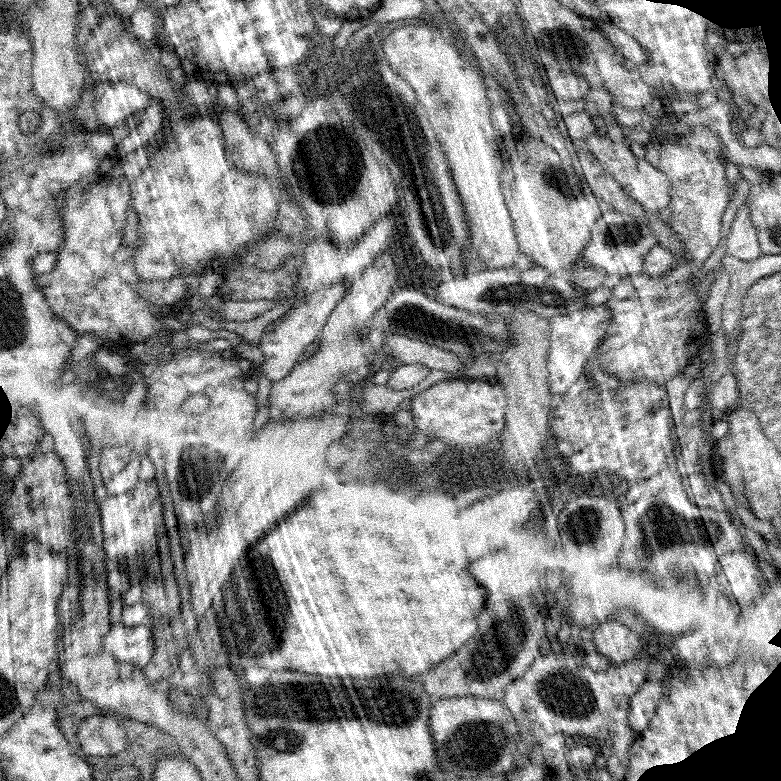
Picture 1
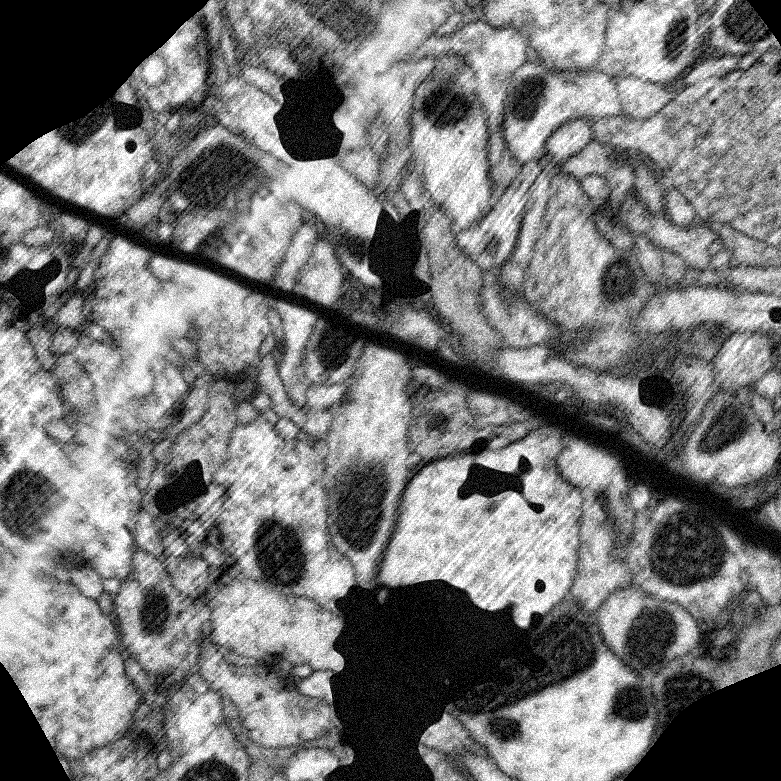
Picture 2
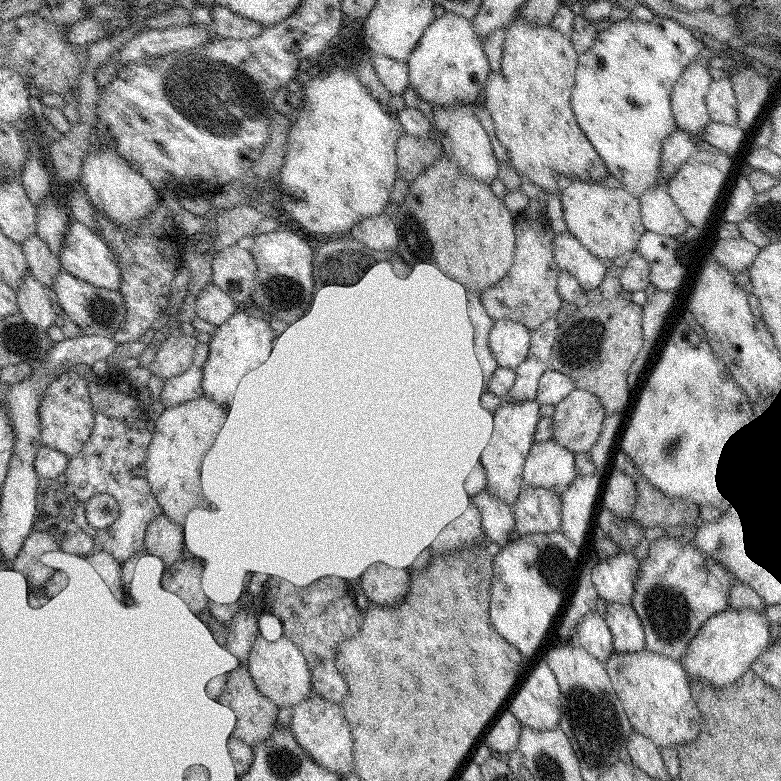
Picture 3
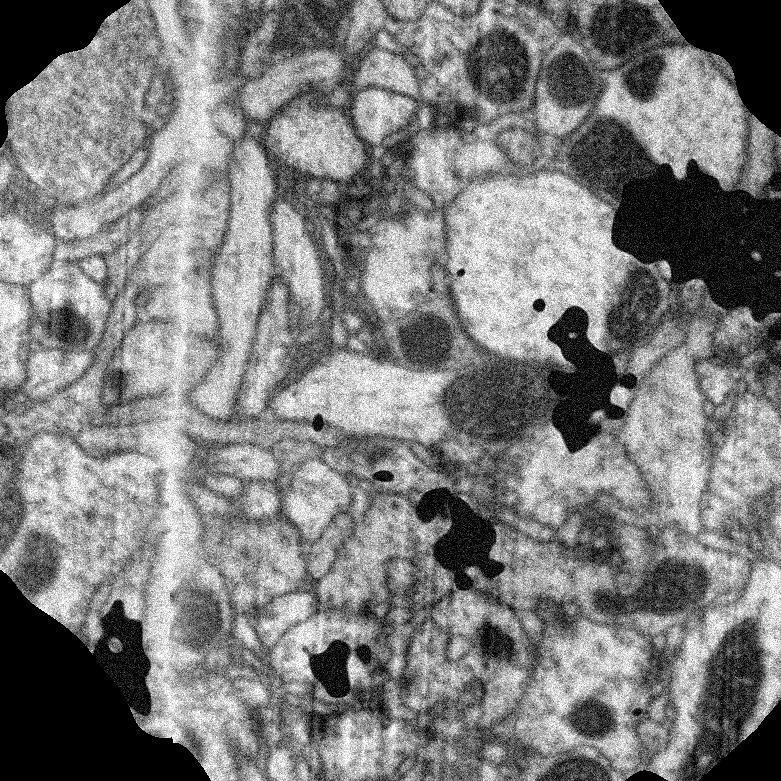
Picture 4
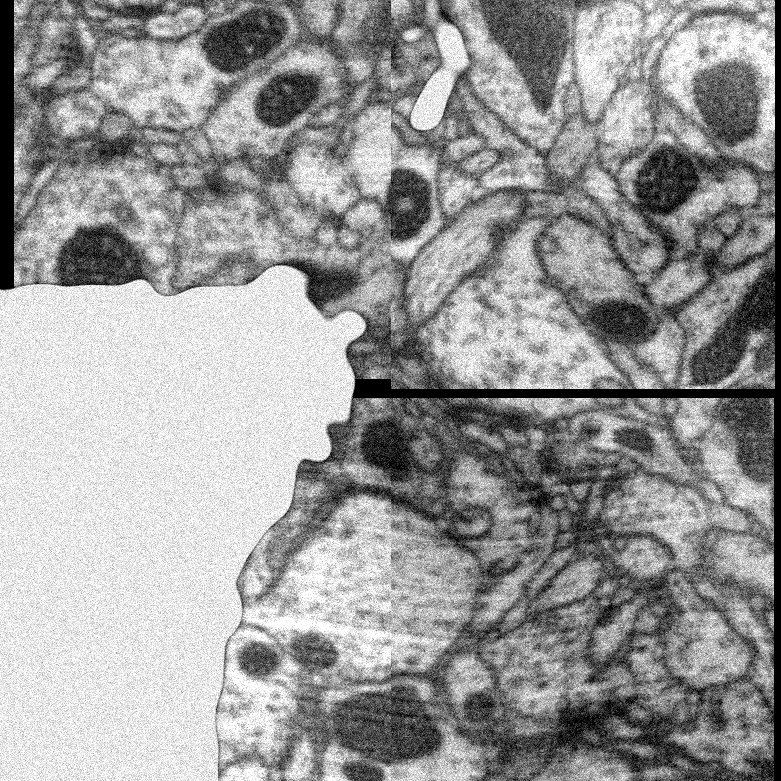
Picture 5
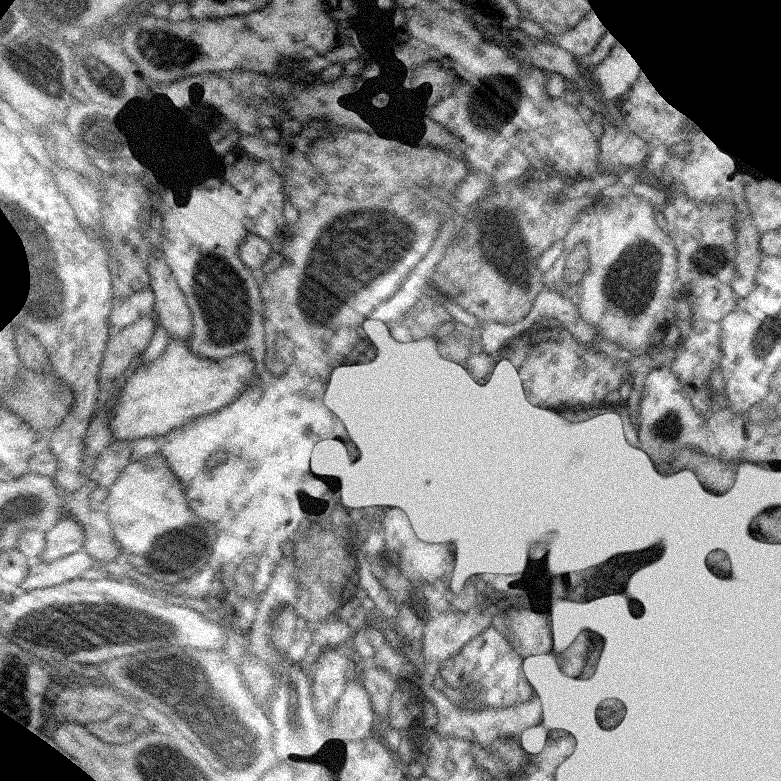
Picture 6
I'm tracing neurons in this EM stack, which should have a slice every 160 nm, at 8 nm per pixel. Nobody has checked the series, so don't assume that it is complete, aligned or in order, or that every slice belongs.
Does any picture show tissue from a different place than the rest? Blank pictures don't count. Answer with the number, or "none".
3

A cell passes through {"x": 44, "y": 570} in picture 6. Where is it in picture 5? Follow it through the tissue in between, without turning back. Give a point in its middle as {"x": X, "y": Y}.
{"x": 683, "y": 277}

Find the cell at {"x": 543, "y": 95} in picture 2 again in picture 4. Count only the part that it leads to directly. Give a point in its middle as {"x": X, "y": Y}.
{"x": 72, "y": 307}

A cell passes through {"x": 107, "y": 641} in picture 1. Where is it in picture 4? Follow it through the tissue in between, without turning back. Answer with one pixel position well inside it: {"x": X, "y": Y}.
{"x": 717, "y": 381}

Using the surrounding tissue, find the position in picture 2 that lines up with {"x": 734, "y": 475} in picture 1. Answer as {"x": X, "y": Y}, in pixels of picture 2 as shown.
{"x": 746, "y": 302}

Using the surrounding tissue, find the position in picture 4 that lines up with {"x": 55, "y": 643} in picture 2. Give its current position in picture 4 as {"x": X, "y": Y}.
{"x": 739, "y": 671}

